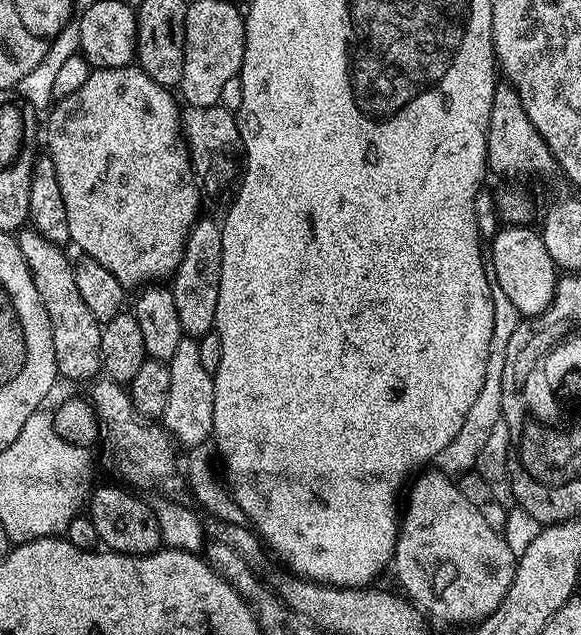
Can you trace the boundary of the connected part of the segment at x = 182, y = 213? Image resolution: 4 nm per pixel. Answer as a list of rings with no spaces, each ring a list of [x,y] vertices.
[[[135,63],[125,67],[92,69],[89,79],[85,79],[85,83],[81,83],[81,87],[77,87],[77,91],[73,91],[73,95],[62,98],[50,110],[51,118],[47,121],[46,152],[53,159],[53,167],[57,171],[57,183],[61,187],[61,195],[65,199],[65,211],[69,215],[70,244],[76,245],[82,256],[97,259],[97,263],[101,263],[101,267],[113,271],[113,275],[117,275],[117,283],[121,283],[124,290],[127,291],[135,288],[138,290],[148,283],[162,282],[159,281],[162,277],[170,278],[174,274],[183,258],[183,248],[187,242],[187,236],[191,234],[192,227],[201,216],[201,210],[199,210],[201,186],[196,178],[195,170],[191,168],[191,156],[187,154],[187,142],[183,139],[181,109],[180,106],[175,106],[171,93],[172,90],[168,86],[153,83],[153,79],[149,79],[149,75],[145,75],[145,71]]]

